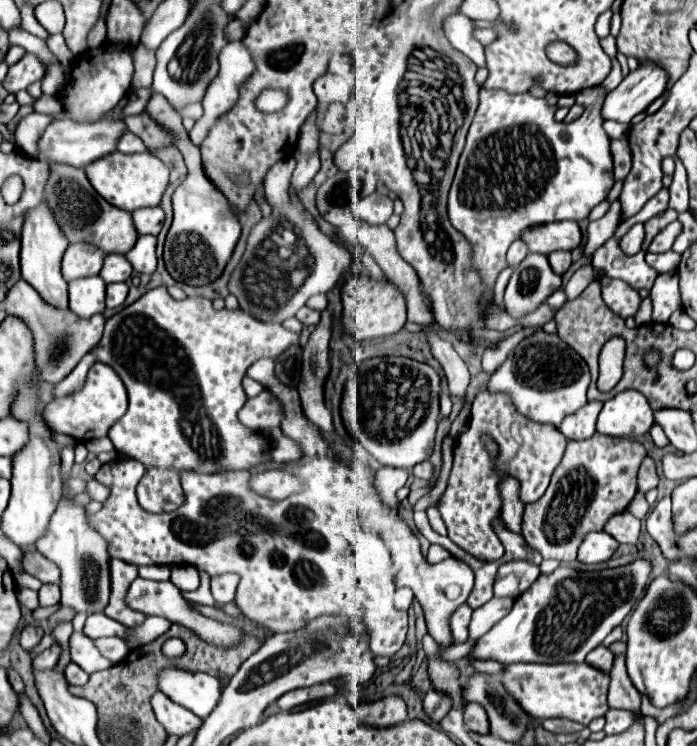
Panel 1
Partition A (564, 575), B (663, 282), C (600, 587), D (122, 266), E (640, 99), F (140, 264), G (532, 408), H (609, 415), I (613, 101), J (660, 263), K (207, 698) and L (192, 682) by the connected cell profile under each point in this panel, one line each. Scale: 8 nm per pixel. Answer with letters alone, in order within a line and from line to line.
A C
B
D
E I
F
G
H
J
K L

